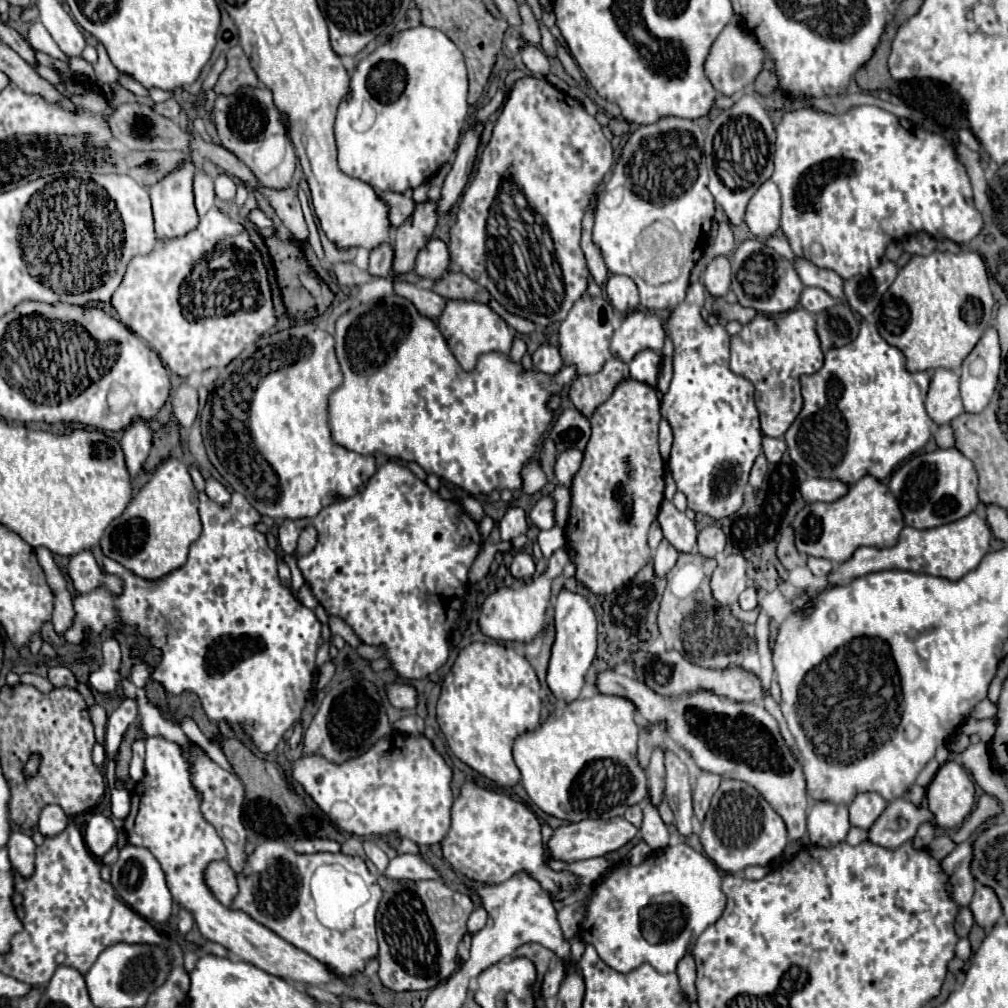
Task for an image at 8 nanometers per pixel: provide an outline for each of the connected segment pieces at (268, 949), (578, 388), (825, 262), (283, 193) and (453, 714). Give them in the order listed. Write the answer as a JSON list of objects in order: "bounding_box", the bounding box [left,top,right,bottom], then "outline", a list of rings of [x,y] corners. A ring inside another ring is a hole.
[{"bounding_box":[124,738,364,984],"outline":[[[148,738],[144,770],[144,778],[130,792],[132,810],[124,820],[126,838],[132,842],[132,846],[144,846],[154,854],[166,874],[166,884],[172,898],[176,898],[180,906],[192,912],[204,938],[222,944],[226,950],[230,950],[232,956],[294,984],[348,984],[360,982],[364,978],[362,972],[354,972],[350,980],[342,974],[336,974],[308,952],[288,944],[272,930],[266,930],[266,926],[256,924],[246,912],[228,910],[222,906],[210,894],[210,890],[206,890],[206,884],[202,882],[202,870],[206,870],[208,862],[212,860],[224,860],[226,848],[214,826],[202,818],[198,792],[190,786],[190,774],[186,760],[182,758],[182,748],[174,746],[174,742],[166,742],[164,738]]]},{"bounding_box":[568,356,628,418],"outline":[[[612,356],[606,366],[602,368],[602,372],[593,375],[584,375],[576,378],[570,386],[568,398],[572,400],[572,404],[580,410],[587,418],[590,418],[594,410],[606,402],[606,398],[610,398],[610,394],[614,392],[614,388],[626,380],[628,374],[628,364],[622,362],[618,356]]]},{"bounding_box":[772,106,982,280],"outline":[[[858,106],[848,110],[846,114],[826,114],[814,108],[802,108],[802,110],[794,110],[782,116],[780,124],[776,126],[776,152],[774,152],[774,174],[772,174],[772,182],[778,186],[780,196],[782,196],[782,218],[780,218],[780,228],[784,232],[784,236],[788,238],[792,250],[796,256],[800,258],[808,258],[812,264],[816,264],[818,268],[828,268],[834,270],[836,274],[840,274],[844,280],[850,280],[856,274],[864,274],[872,268],[876,268],[884,256],[884,250],[890,242],[894,240],[902,240],[904,236],[910,236],[914,232],[928,232],[932,238],[942,240],[954,240],[956,244],[968,244],[980,230],[982,230],[982,216],[980,212],[974,208],[974,200],[972,200],[972,186],[968,180],[968,198],[966,198],[966,170],[964,166],[958,162],[956,150],[954,146],[942,136],[942,134],[934,134],[934,132],[926,132],[920,126],[916,126],[914,122],[906,120],[906,118],[898,118],[882,108],[876,106]],[[814,246],[820,248],[820,252],[814,252]]]},{"bounding_box":[260,186,308,246],"outline":[[[294,186],[286,188],[286,190],[262,190],[260,188],[260,192],[268,200],[268,204],[274,208],[274,212],[278,214],[282,224],[292,232],[294,240],[302,246],[308,244],[308,226],[306,226],[304,216],[302,216],[296,188]]]},{"bounding_box":[438,642,542,786],"outline":[[[472,642],[462,648],[450,674],[442,682],[442,694],[438,698],[438,726],[444,732],[452,754],[498,786],[516,786],[520,770],[512,758],[512,744],[520,734],[532,732],[540,726],[542,702],[538,692],[540,684],[534,668],[524,656],[514,652],[514,648],[506,648],[496,642]]]}]

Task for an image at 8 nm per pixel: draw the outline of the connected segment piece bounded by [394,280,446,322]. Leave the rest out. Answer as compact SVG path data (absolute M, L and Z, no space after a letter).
M400 280L394 282L394 292L396 292L398 296L408 298L422 316L426 316L426 318L430 318L430 320L434 320L434 322L438 320L438 316L442 314L444 306L446 306L446 300L444 300L442 296L438 296L434 290L416 288L416 286L410 284L410 282L400 282Z

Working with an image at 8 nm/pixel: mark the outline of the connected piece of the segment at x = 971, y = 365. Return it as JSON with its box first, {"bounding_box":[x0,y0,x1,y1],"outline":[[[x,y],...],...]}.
{"bounding_box":[960,326,1000,412],"outline":[[[990,326],[962,362],[960,394],[966,412],[982,412],[988,406],[998,384],[1000,362],[998,334]]]}

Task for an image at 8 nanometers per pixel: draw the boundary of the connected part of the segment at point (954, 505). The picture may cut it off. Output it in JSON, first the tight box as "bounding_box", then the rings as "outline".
{"bounding_box":[888,448,978,530],"outline":[[[956,448],[912,456],[892,474],[888,488],[900,504],[904,522],[920,530],[964,518],[978,506],[978,474],[974,464]]]}

